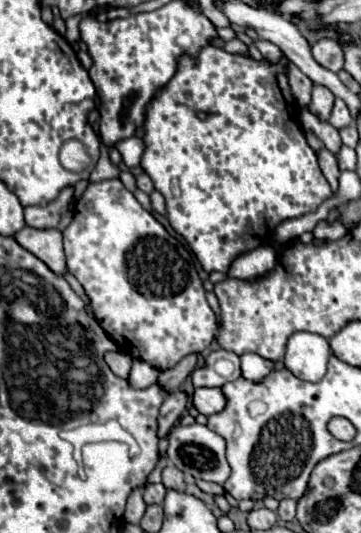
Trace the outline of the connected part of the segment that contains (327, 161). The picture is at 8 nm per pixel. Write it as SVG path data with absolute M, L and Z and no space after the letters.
M324 148L323 152L319 152L319 164L321 164L323 174L325 174L327 180L329 180L332 191L337 192L338 178L341 173L339 166L337 166L337 158L335 158L334 154Z

